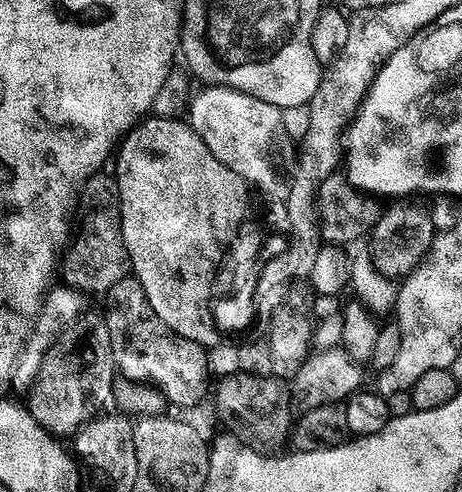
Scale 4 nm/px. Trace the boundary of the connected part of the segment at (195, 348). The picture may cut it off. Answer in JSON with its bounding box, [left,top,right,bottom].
[103,276,209,406]

